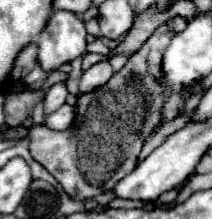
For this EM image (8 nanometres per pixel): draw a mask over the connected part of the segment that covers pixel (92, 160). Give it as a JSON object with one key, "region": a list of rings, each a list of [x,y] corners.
{"region":[[[173,17],[153,31],[143,47],[129,57],[125,67],[117,71],[103,87],[79,95],[91,99],[87,109],[77,115],[77,127],[53,131],[45,125],[33,125],[29,131],[29,151],[73,199],[85,201],[111,191],[119,179],[129,175],[141,153],[145,139],[161,125],[161,111],[167,89],[155,75],[163,77],[163,53],[171,39],[187,27],[187,19]]]}

